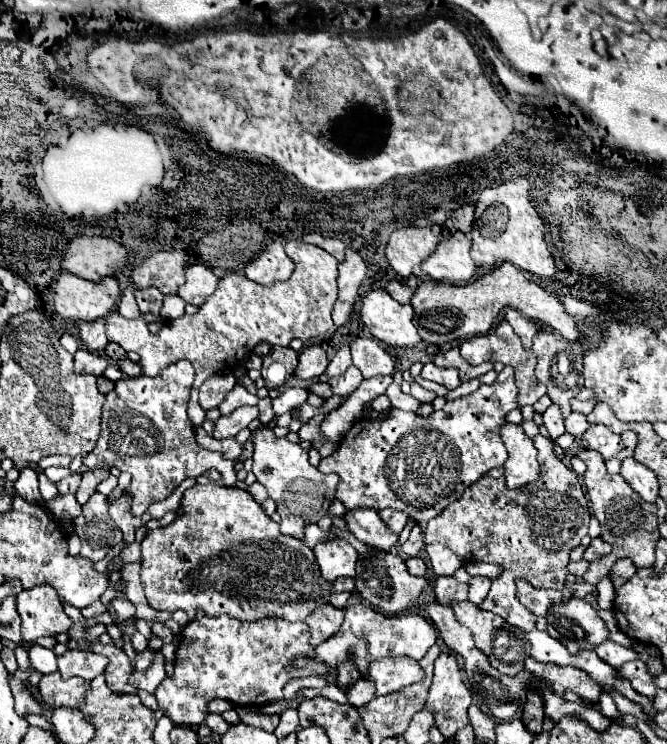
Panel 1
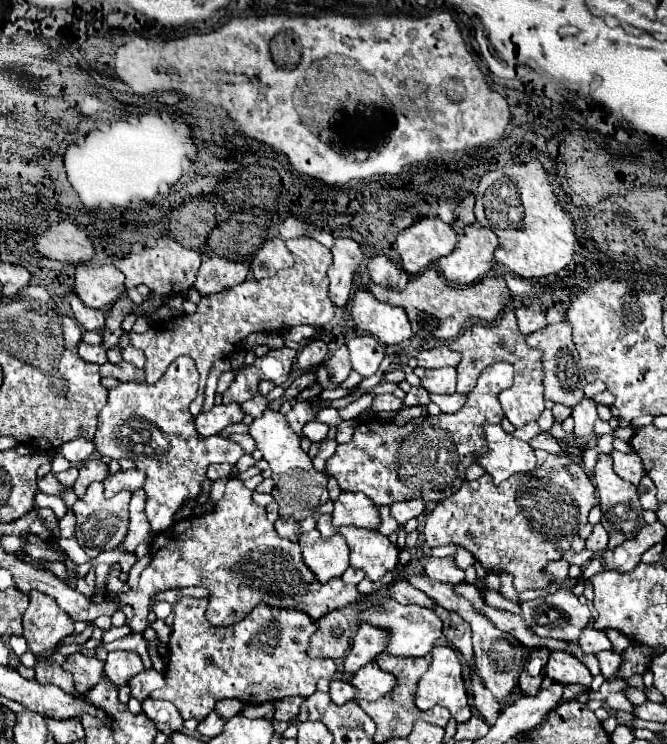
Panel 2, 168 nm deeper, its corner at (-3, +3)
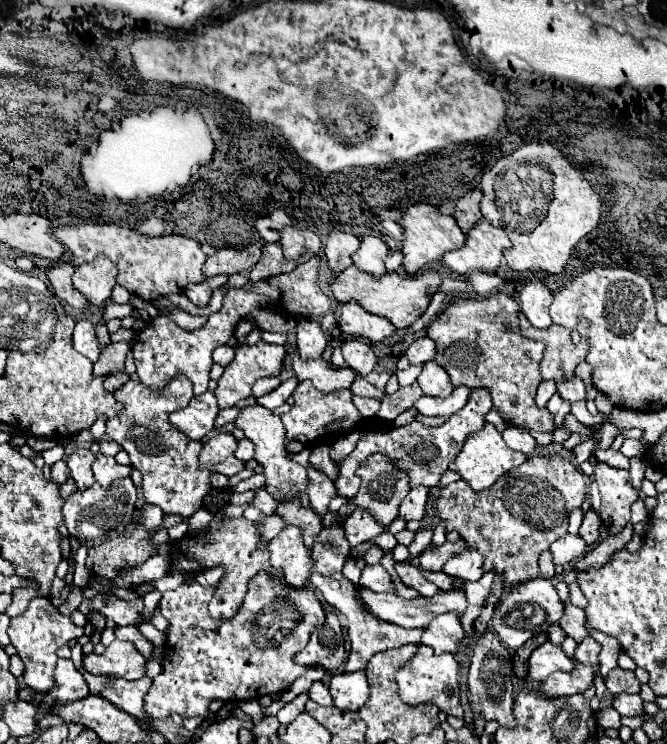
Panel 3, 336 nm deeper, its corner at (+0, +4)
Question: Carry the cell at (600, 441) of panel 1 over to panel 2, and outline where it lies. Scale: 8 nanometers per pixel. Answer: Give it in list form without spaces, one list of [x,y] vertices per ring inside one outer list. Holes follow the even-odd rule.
[[[584,397],[578,405],[574,405],[572,419],[574,419],[574,433],[576,435],[590,435],[594,431],[594,421],[598,419],[594,399]]]

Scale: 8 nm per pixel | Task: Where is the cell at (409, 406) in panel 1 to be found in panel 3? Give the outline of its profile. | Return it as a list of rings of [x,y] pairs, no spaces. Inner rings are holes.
[[[353,396],[353,404],[357,406],[357,410],[361,412],[363,418],[371,418],[379,412],[381,408],[381,400],[377,398],[363,398],[363,396]]]

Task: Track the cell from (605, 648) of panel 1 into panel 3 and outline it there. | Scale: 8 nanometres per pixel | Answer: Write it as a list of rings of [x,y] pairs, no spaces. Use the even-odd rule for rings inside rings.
[[[569,600],[563,602],[563,604],[565,604],[565,616],[559,622],[559,626],[565,630],[567,636],[571,636],[575,642],[579,642],[579,640],[583,640],[583,636],[589,636],[585,610],[573,606]]]

